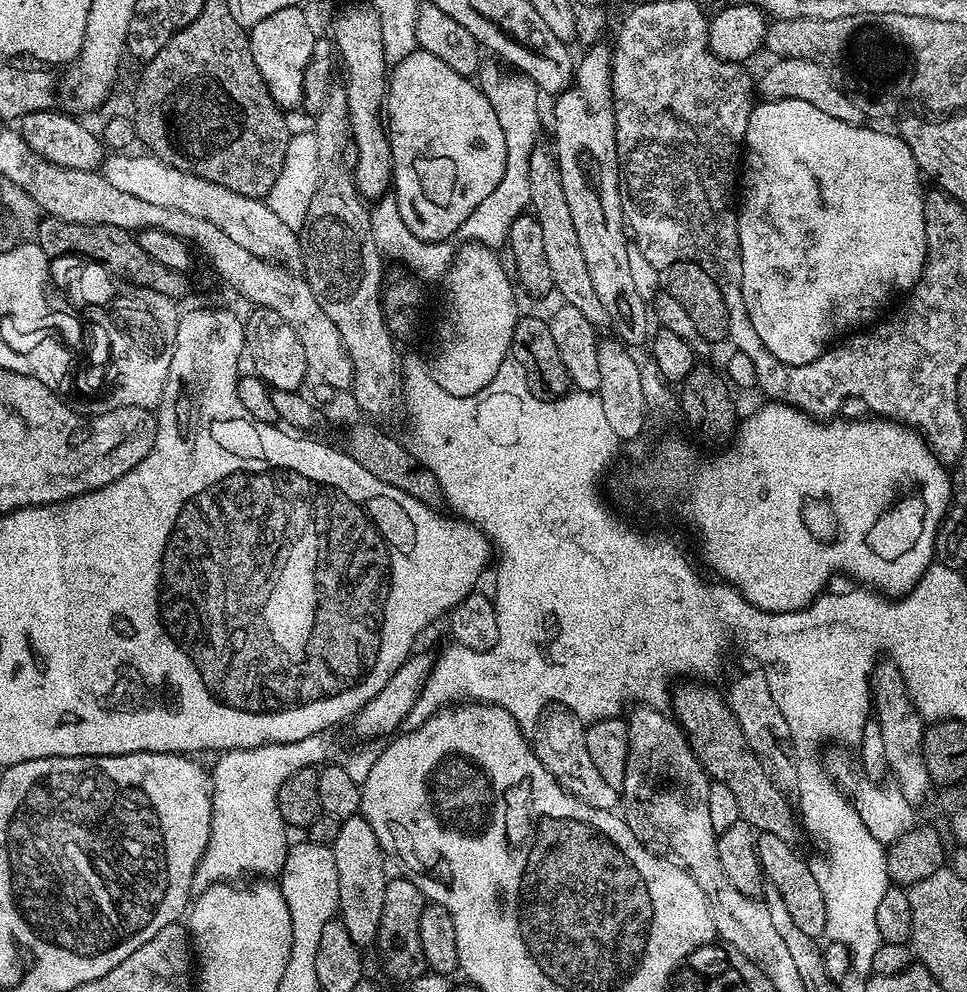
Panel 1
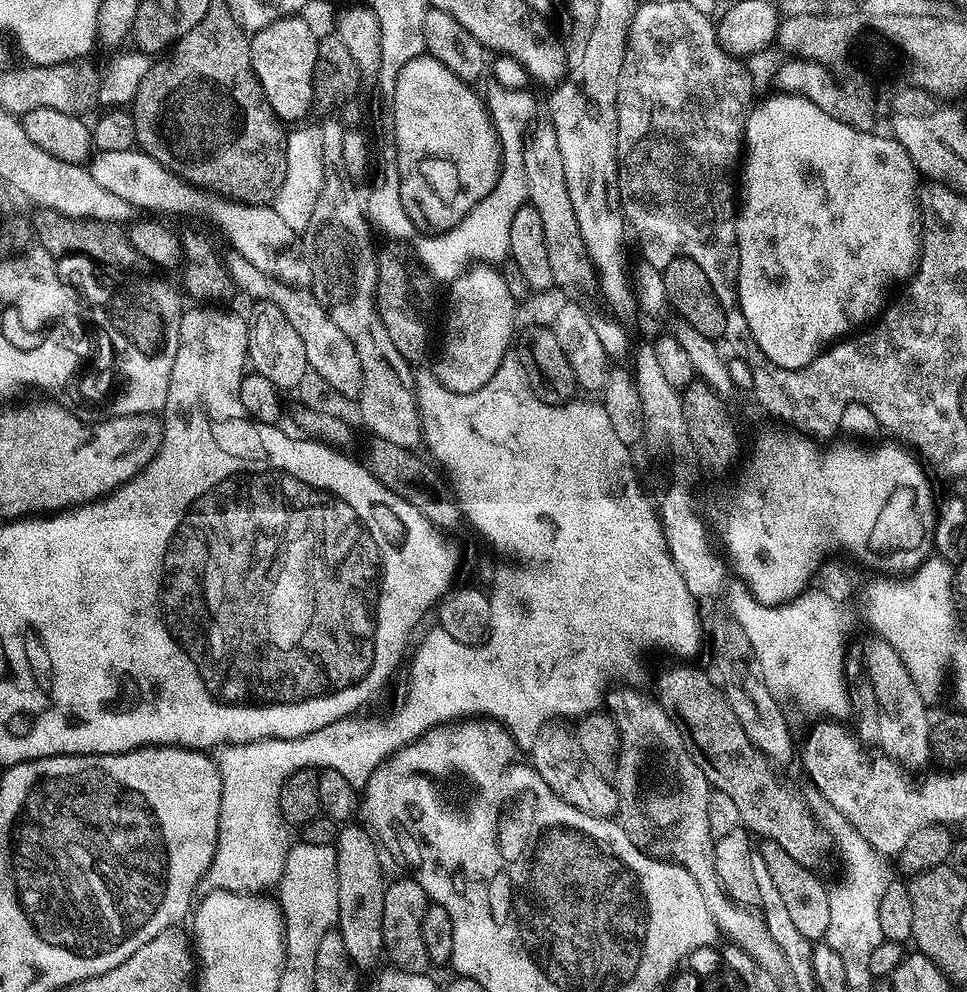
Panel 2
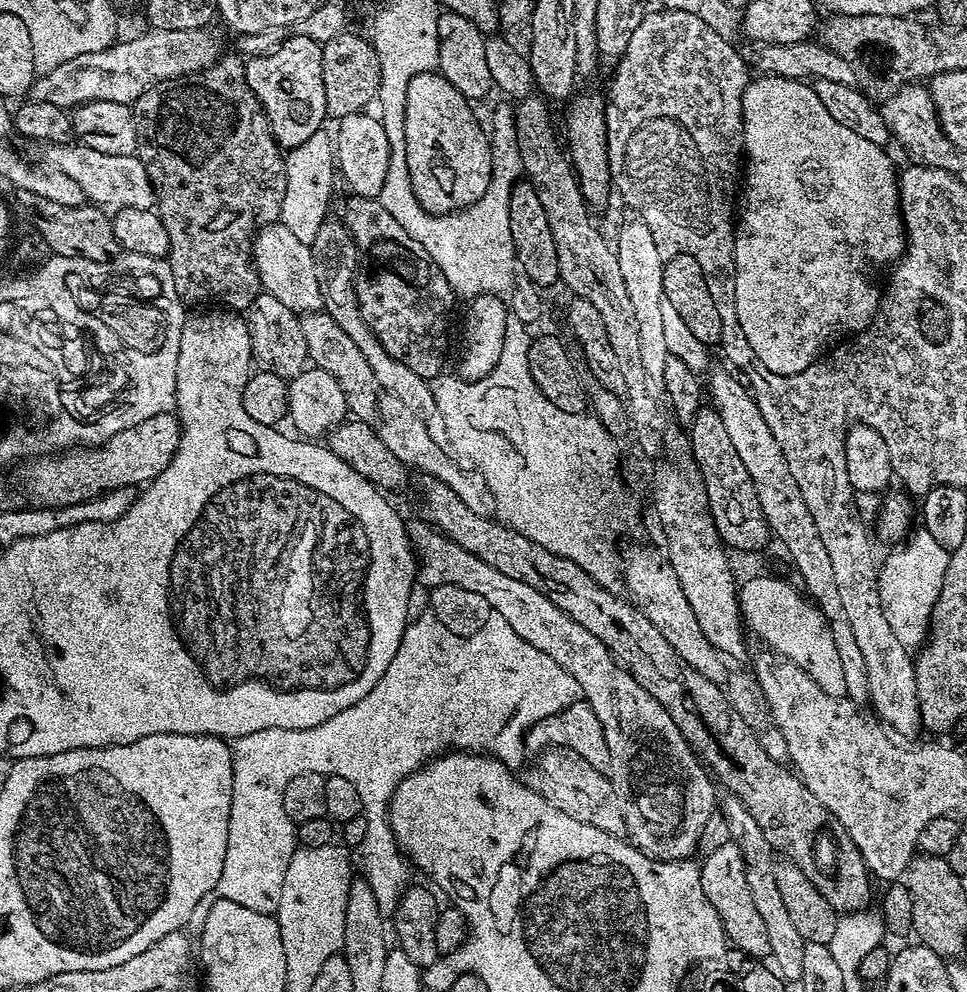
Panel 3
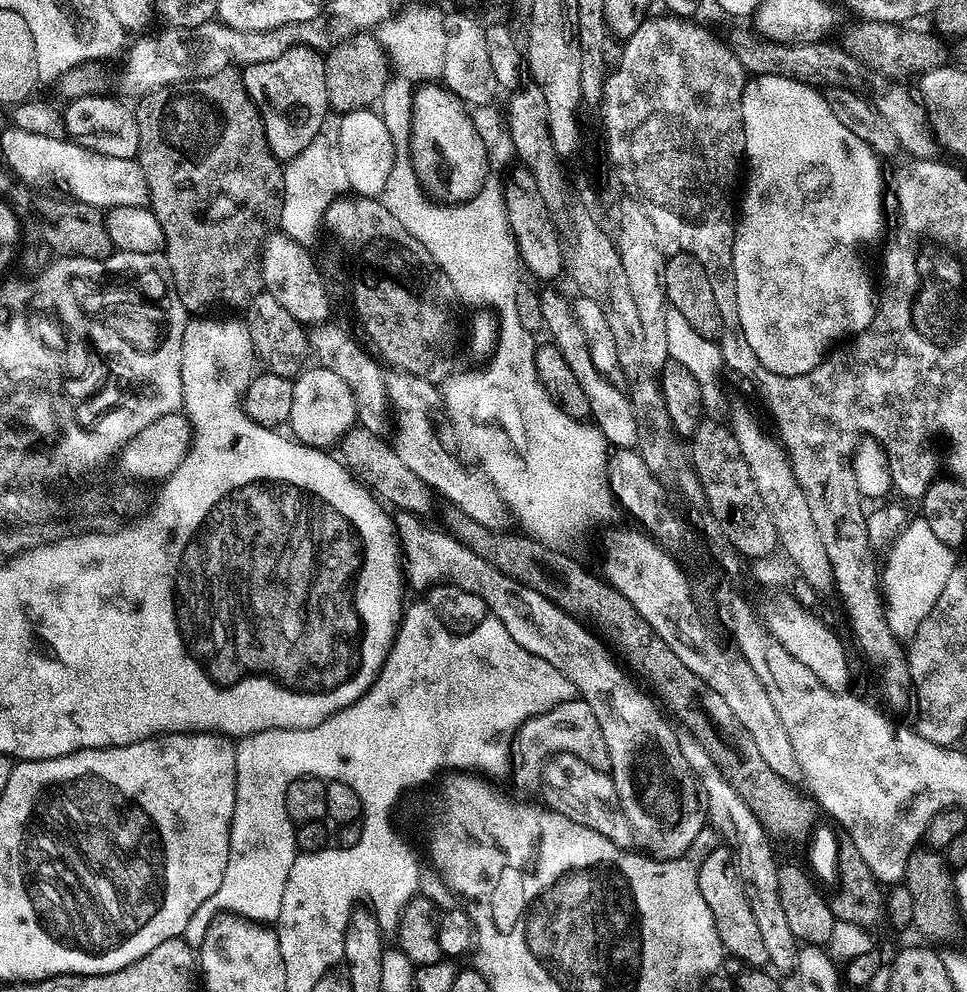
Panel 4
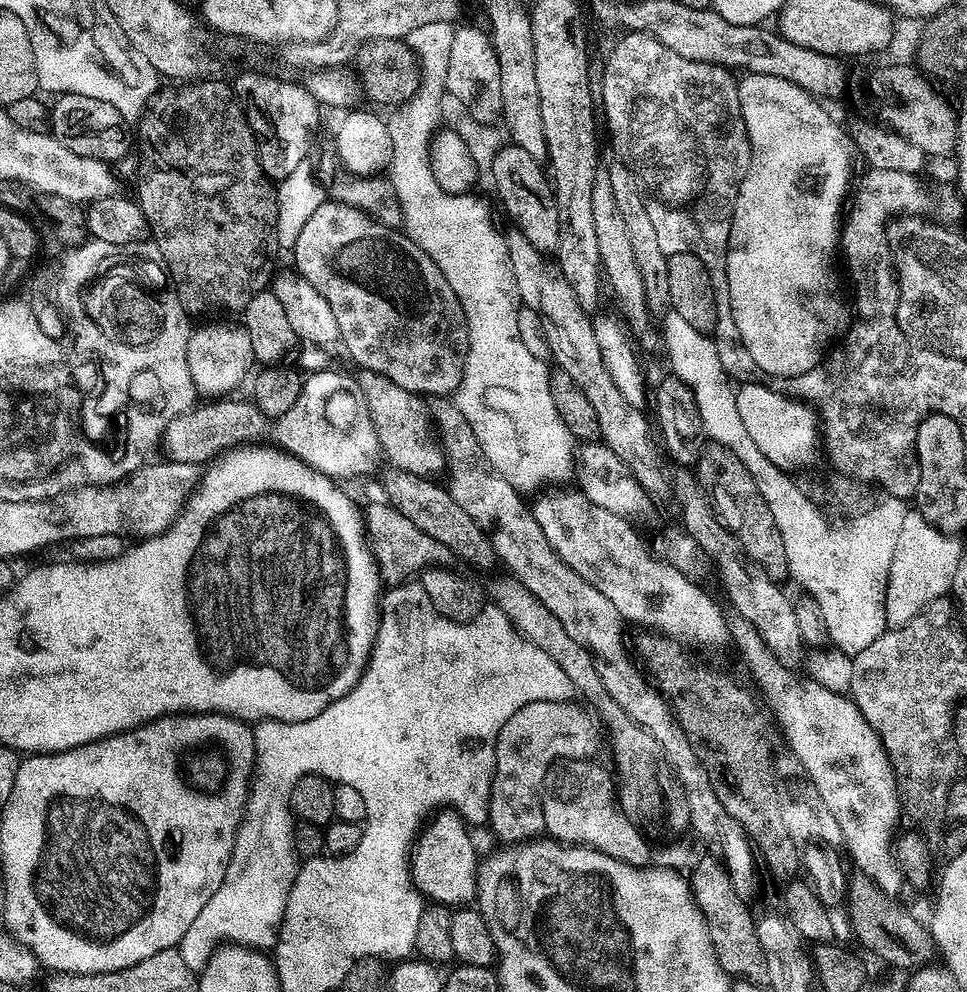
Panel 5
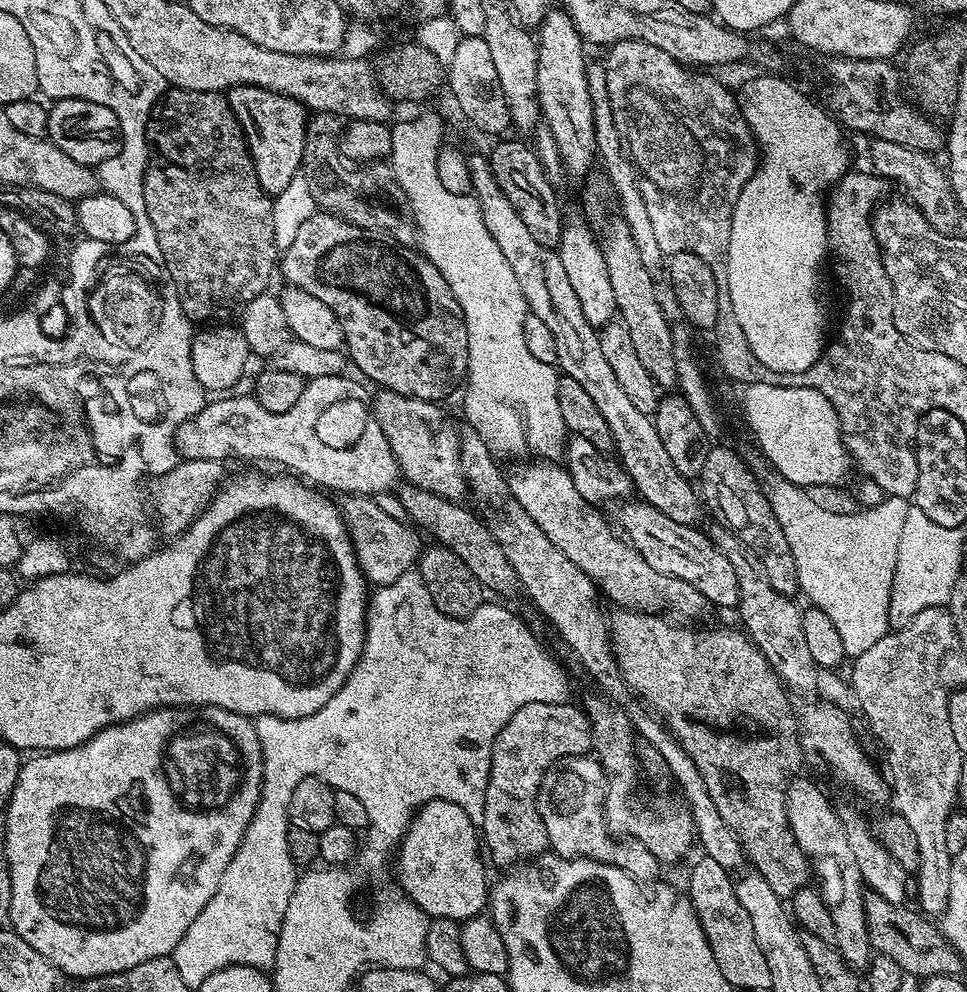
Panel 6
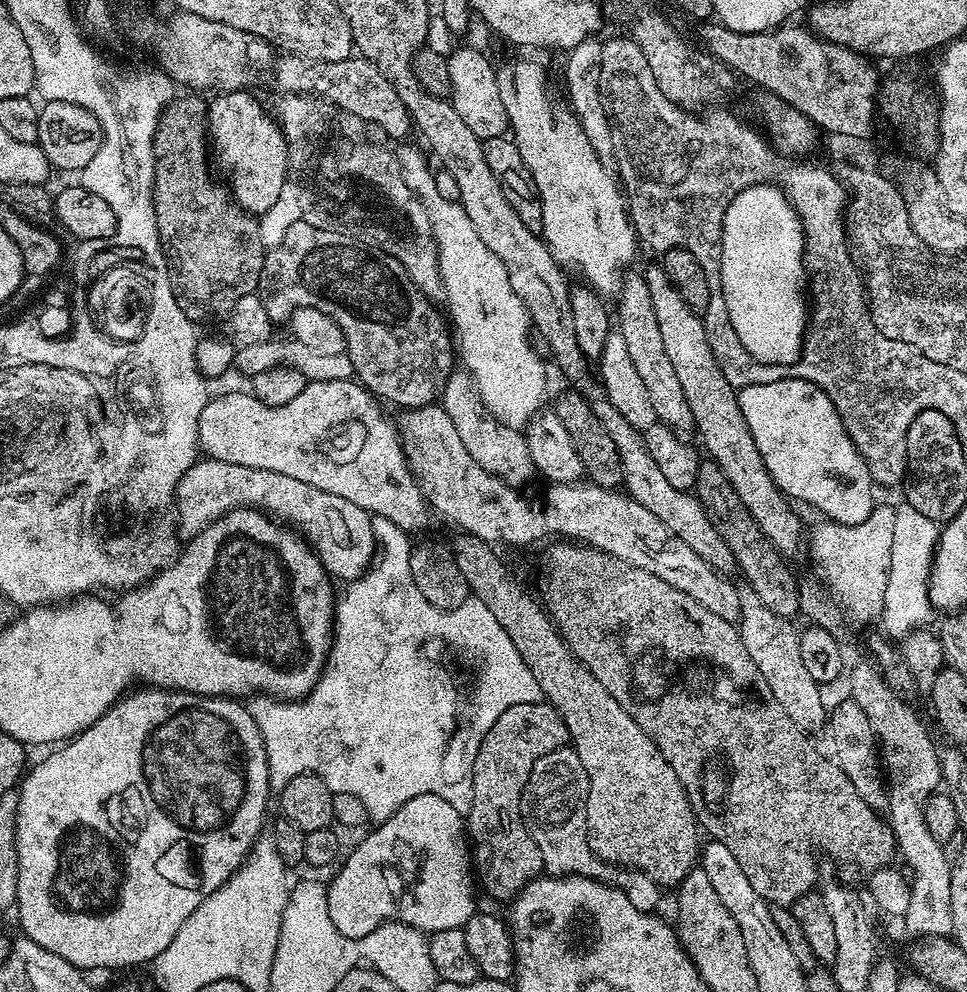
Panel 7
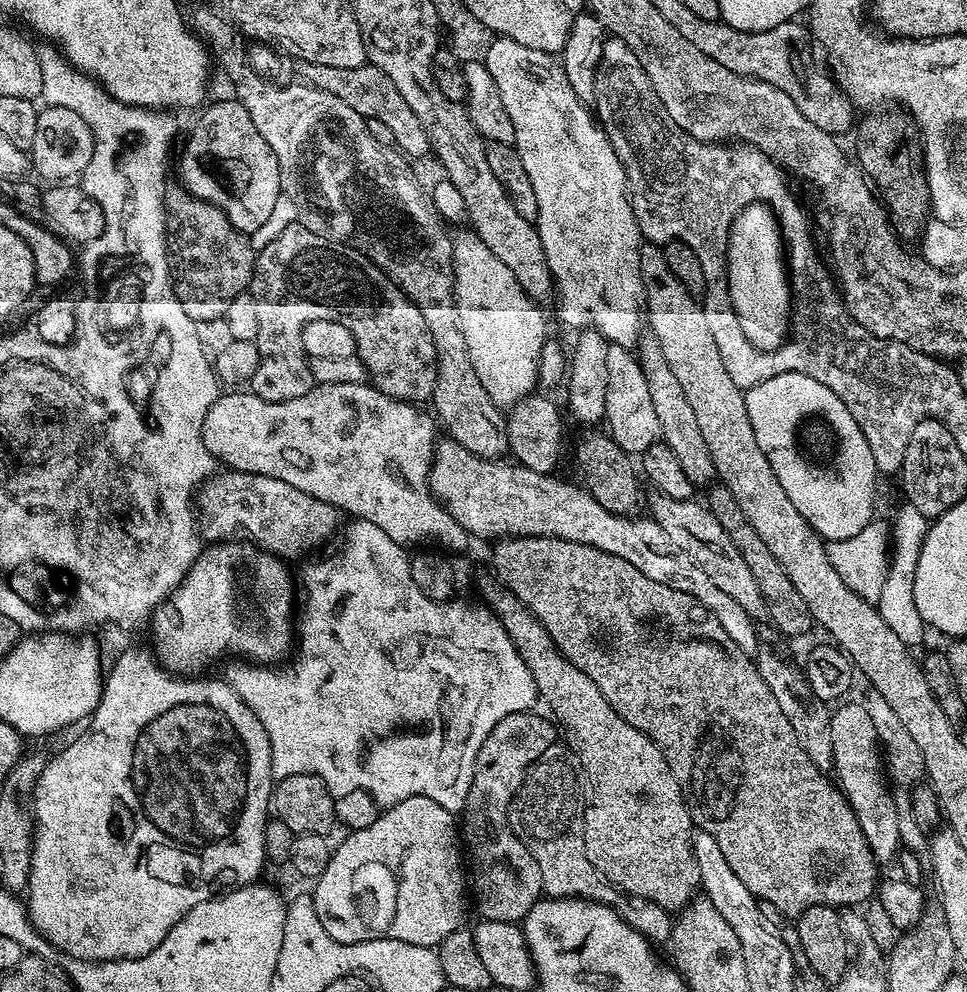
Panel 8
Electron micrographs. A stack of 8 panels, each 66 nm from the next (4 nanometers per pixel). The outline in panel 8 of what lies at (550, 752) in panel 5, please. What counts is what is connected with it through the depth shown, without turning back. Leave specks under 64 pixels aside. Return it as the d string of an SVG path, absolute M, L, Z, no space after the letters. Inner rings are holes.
M536 710L515 712L502 718L502 722L498 722L498 726L490 730L486 742L482 742L482 750L478 750L478 758L470 782L470 794L466 794L464 799L462 840L466 845L467 855L472 855L470 892L472 896L476 895L476 908L485 920L520 924L526 918L526 914L530 914L530 910L535 906L536 901L541 899L544 892L542 870L534 860L534 854L530 854L528 847L512 833L512 829L508 826L508 807L518 786L522 786L528 767L558 740L557 725L547 715L539 716L538 713L539 711Z

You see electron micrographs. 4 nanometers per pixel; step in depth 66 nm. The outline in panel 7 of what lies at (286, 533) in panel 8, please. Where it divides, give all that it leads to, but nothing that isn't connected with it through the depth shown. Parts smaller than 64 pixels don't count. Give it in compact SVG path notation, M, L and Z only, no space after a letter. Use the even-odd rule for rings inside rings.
M211 458L197 459L190 470L182 474L174 501L174 515L181 537L196 536L235 508L255 508L273 518L297 524L292 526L298 529L329 573L333 577L341 576L344 582L363 576L378 552L373 517L362 510L362 506L354 506L354 502L346 502L346 498L338 494L326 494L326 490L318 490L318 486L310 486L310 482L289 478L274 470L258 470Z

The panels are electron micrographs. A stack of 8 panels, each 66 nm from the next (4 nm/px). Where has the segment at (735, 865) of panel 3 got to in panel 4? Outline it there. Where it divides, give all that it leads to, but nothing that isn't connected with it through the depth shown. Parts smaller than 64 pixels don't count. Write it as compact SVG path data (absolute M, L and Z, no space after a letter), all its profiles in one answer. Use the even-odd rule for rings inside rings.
M719 846L704 862L698 872L696 891L706 898L706 906L710 906L710 914L714 914L714 926L718 930L718 938L725 953L736 960L741 960L744 966L763 969L768 964L766 946L762 943L762 933L758 930L758 922L754 922L754 914L750 910L750 902L745 892L745 881L734 863L734 852L727 846Z

